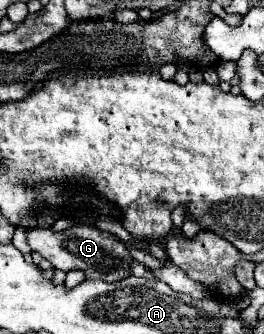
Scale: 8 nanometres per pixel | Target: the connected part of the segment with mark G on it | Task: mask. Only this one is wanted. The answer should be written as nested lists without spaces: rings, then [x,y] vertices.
[[[74,224],[66,232],[52,232],[50,228],[32,228],[28,232],[28,244],[32,250],[40,252],[54,268],[62,272],[80,270],[90,280],[118,282],[124,278],[124,272],[130,272],[132,254],[114,234],[96,228],[94,224]]]

